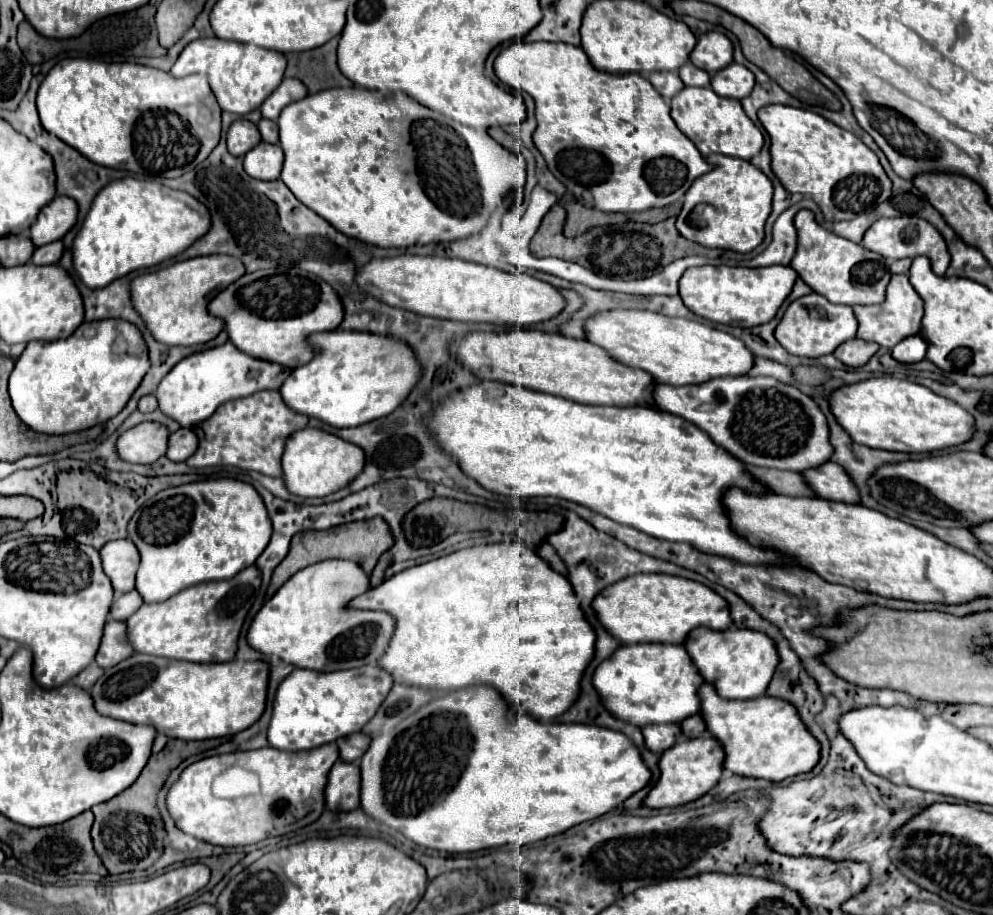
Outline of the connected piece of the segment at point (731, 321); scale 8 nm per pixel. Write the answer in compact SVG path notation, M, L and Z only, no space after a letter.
M701 266L691 268L679 282L679 294L689 310L697 316L729 326L751 328L775 318L777 310L791 294L797 272L791 266L767 268L733 268L733 266Z

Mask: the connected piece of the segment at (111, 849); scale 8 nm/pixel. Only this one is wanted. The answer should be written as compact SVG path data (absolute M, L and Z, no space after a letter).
M169 740L167 746L159 752L153 754L147 762L147 766L143 768L141 776L135 780L133 786L129 786L125 792L117 794L115 798L97 804L91 808L91 812L95 814L95 822L93 822L93 830L91 830L91 838L95 844L95 850L99 854L99 858L103 860L105 868L109 870L109 874L121 874L121 872L131 872L131 870L147 870L149 866L153 866L159 856L163 854L163 840L165 840L165 826L157 808L157 792L163 788L167 776L171 774L173 768L177 768L187 756L193 756L201 750L207 750L211 746L211 742L187 742L187 740Z

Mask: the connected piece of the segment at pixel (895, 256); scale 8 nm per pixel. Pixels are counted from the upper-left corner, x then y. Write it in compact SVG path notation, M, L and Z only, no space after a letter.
M903 216L903 218L881 218L877 220L865 234L863 238L863 246L871 252L881 254L883 258L891 258L891 260L899 260L899 258L915 258L915 256L927 256L931 260L933 272L943 276L951 256L947 250L947 244L943 240L943 236L939 234L939 230L929 224L927 220L919 218L919 216Z

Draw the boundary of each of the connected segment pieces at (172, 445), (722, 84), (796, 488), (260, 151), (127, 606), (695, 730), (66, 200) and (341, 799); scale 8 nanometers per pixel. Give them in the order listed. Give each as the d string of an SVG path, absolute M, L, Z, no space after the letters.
M179 428L169 438L167 458L171 458L173 462L185 462L191 454L195 454L197 446L199 446L197 434L191 428Z
M731 62L727 68L719 70L711 78L711 90L723 98L735 98L743 100L747 94L751 94L755 86L755 76L745 66Z
M745 466L749 474L753 474L759 482L769 486L773 492L783 496L805 496L815 498L817 494L805 484L801 472L783 472L783 470L771 470L771 468L759 468L759 466Z
M261 142L243 156L245 172L259 180L277 180L283 168L283 150L279 144Z
M131 590L131 592L119 596L119 598L113 602L109 616L111 616L113 620L127 620L133 612L137 612L137 610L141 608L141 604L143 604L143 598L137 594L137 590Z
M693 714L691 718L683 720L683 722L681 722L681 728L683 728L683 734L685 734L685 736L691 736L691 738L693 738L693 736L701 736L701 734L707 732L701 714Z
M55 196L49 206L45 206L37 222L31 226L31 240L35 246L61 240L77 222L77 202L69 196Z
M339 760L329 774L325 804L333 812L349 812L361 802L361 770L355 762Z

